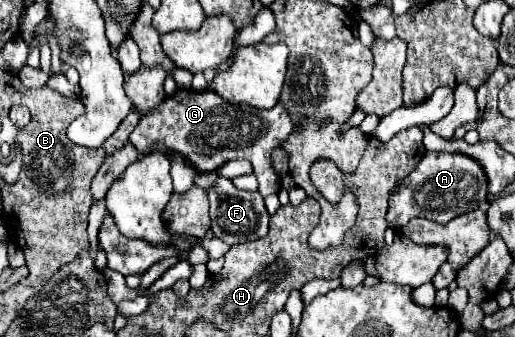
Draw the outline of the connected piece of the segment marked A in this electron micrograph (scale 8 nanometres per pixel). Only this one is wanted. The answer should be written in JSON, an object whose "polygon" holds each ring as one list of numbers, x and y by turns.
{"polygon":[[426,151,418,167,402,183,404,187,390,197,388,225,392,229,404,227,414,217,446,223,458,215,470,213,488,201,488,177,482,165,464,153]]}

